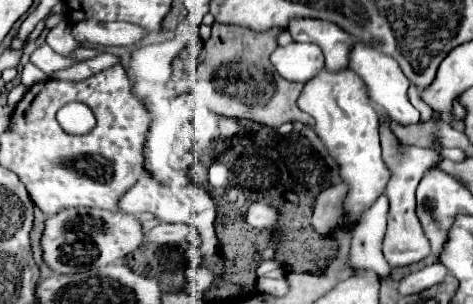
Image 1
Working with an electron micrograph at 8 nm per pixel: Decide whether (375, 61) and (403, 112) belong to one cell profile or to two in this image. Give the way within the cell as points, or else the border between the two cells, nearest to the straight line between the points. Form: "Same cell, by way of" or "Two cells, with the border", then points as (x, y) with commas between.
Same cell, by way of (404, 111)

